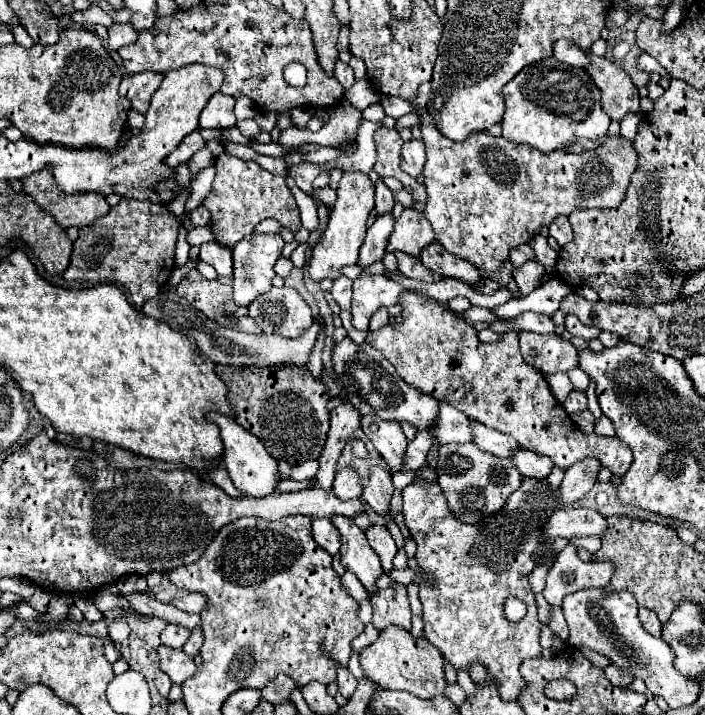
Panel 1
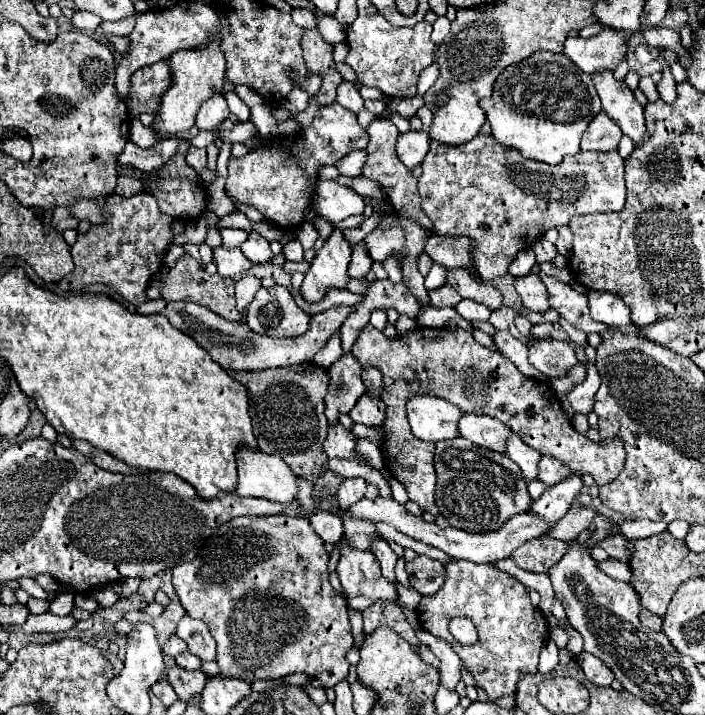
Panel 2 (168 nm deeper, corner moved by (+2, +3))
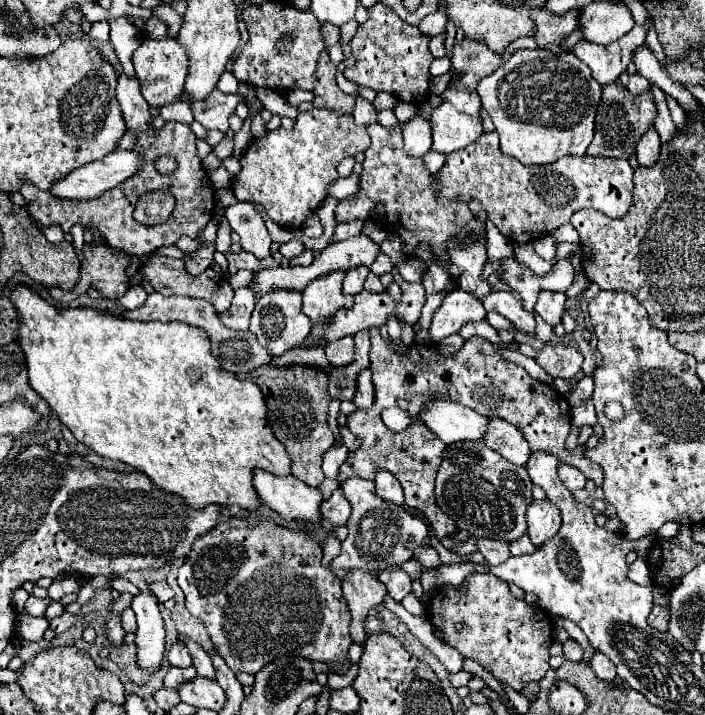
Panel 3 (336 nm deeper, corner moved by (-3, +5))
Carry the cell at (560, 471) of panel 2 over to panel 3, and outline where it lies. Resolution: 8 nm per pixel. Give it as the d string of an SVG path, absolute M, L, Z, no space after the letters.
M559 465L559 477L563 481L563 485L569 489L569 491L575 491L575 489L583 489L587 479L585 475L577 469L577 467L571 467L571 465Z

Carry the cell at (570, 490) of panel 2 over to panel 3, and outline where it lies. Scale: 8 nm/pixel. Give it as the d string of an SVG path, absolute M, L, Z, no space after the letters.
M549 499L533 501L527 509L527 525L527 533L533 545L545 545L545 541L549 541L561 527L561 515L557 505L553 505Z

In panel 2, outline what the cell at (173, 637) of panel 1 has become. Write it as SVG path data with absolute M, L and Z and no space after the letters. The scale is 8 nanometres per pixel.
M170 635L170 639L162 645L162 651L164 651L166 655L170 655L170 657L176 657L176 655L180 655L182 651L186 651L186 643L184 643L178 635Z

